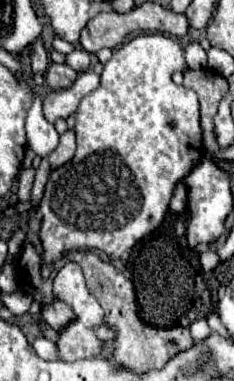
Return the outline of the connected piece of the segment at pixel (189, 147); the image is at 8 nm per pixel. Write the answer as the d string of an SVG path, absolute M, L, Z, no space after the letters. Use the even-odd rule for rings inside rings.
M141 34L113 50L113 58L101 72L99 88L81 98L75 112L77 152L67 166L51 172L39 208L43 216L39 236L43 244L45 278L51 272L51 264L69 250L99 250L109 258L121 258L123 252L131 250L165 220L177 182L181 182L205 154L199 100L193 90L171 80L177 70L187 70L181 46L165 34Z

